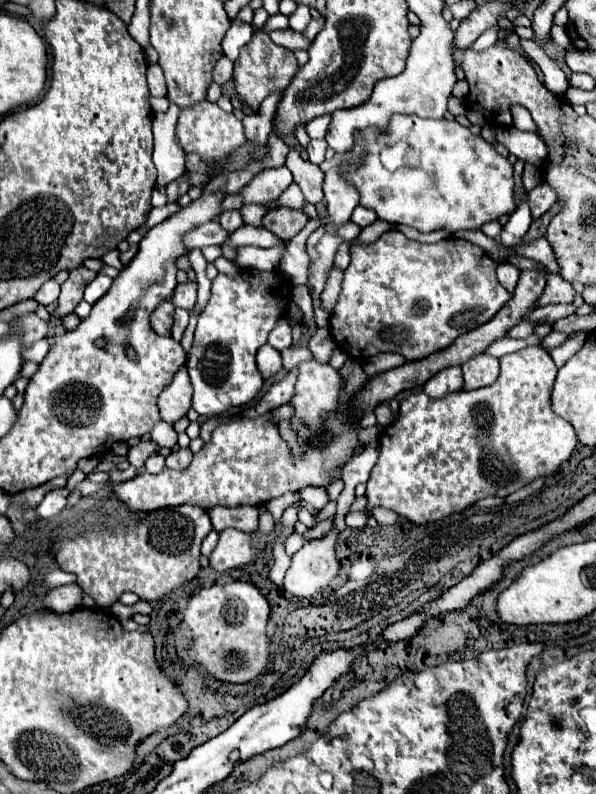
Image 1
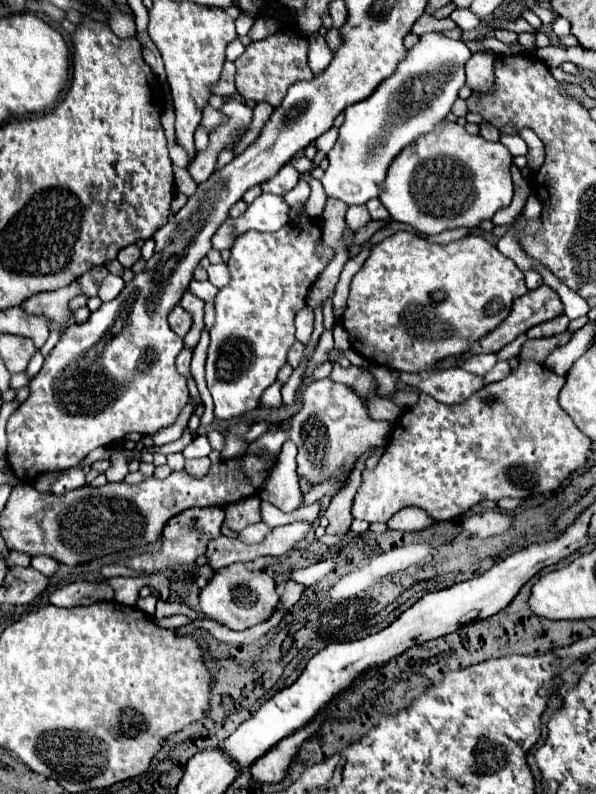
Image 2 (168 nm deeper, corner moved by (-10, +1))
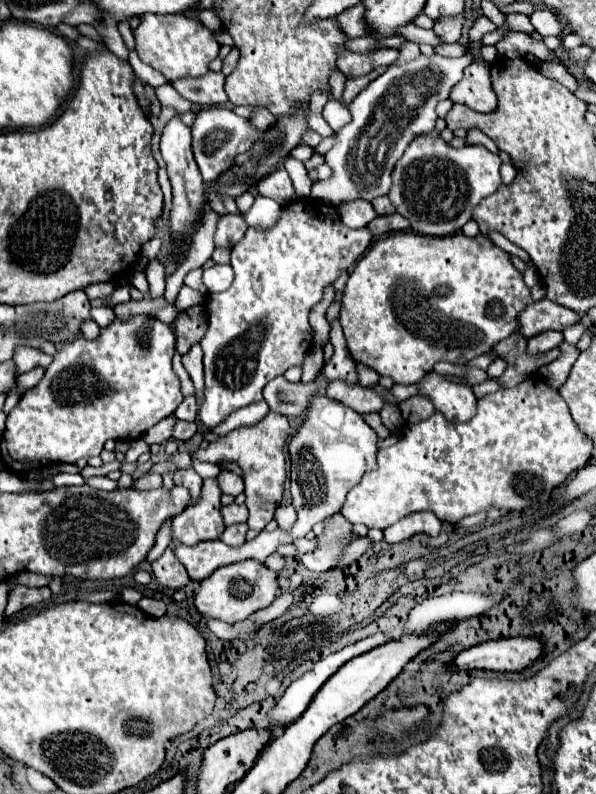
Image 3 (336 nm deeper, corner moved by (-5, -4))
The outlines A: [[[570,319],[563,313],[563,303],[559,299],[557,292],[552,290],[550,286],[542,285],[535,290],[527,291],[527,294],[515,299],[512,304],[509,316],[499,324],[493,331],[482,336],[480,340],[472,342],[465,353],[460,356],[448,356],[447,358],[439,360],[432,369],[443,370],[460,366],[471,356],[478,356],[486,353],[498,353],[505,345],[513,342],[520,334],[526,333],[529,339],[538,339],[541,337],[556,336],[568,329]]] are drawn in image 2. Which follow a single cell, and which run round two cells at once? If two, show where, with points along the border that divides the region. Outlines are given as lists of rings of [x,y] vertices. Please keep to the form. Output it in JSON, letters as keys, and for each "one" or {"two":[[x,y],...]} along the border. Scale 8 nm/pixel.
{"A":{"two":[[562,313],[533,325],[526,333]]}}

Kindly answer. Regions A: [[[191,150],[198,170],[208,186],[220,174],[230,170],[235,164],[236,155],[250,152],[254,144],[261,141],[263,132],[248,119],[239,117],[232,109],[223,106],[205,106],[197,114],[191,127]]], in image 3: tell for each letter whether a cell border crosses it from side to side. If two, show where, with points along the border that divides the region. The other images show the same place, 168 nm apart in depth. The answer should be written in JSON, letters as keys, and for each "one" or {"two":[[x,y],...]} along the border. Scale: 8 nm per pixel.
{"A":"one"}

